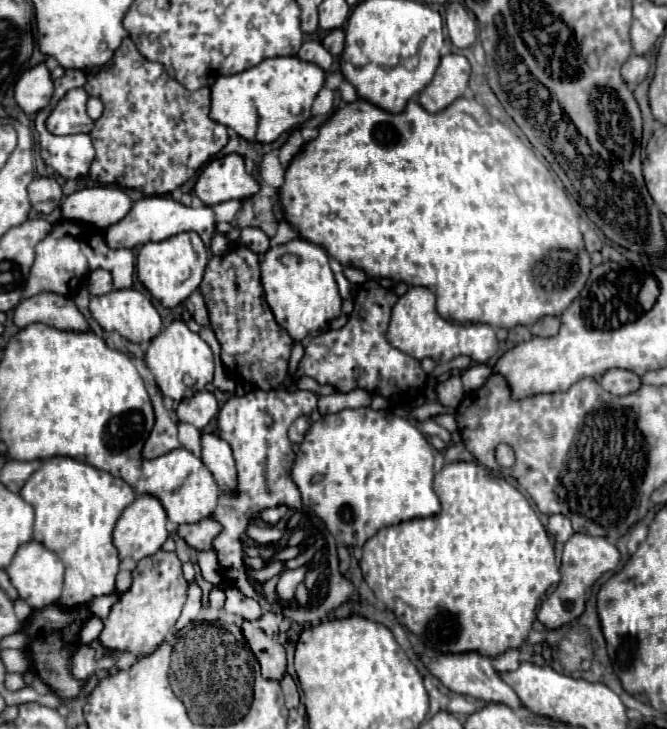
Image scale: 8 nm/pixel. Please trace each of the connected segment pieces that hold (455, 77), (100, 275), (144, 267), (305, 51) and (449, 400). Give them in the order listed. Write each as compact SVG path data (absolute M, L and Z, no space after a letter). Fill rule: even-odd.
M446 54L432 82L418 94L418 104L428 112L440 112L456 98L460 98L468 86L470 64L460 54Z
M94 270L88 276L88 292L92 296L102 296L102 294L108 294L110 290L114 290L110 272L106 272L106 270Z
M182 232L166 242L148 242L138 252L136 274L138 280L148 288L148 292L166 308L174 308L184 302L202 282L204 268L208 262L208 250L194 232Z
M308 40L302 44L302 48L298 50L298 58L304 62L312 62L316 66L320 66L322 70L328 70L332 64L332 54L316 40Z
M450 376L446 382L438 384L438 400L444 406L458 406L460 400L464 396L464 388L462 388L462 380L460 376Z

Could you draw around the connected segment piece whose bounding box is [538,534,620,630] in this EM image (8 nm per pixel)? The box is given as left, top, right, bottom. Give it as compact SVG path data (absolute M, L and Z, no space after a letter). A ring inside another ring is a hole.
M574 534L564 544L562 566L560 566L562 580L560 580L558 588L542 602L542 606L538 610L538 622L548 630L558 630L564 624L576 620L584 612L586 588L590 588L604 572L614 570L618 566L618 560L620 560L618 548L614 544L610 544L606 538L588 536L588 534Z

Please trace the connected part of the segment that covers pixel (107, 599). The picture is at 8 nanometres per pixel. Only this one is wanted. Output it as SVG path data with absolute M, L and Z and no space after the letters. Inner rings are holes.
M116 594L110 596L100 596L100 598L92 598L88 604L84 604L84 608L90 612L90 616L98 616L98 618L106 618L110 612L110 606L118 600Z

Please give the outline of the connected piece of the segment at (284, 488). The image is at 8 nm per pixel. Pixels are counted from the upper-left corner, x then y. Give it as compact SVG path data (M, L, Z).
M252 390L246 396L232 396L218 414L218 436L232 446L236 470L238 470L238 486L236 492L222 492L218 498L218 508L212 518L222 524L222 532L214 538L214 550L224 574L224 580L232 586L238 586L242 594L250 598L250 578L244 566L242 552L242 536L250 524L250 520L272 506L286 504L290 508L300 508L300 492L290 478L290 468L294 462L292 444L286 436L284 428L300 416L310 414L316 408L318 396L310 390Z

